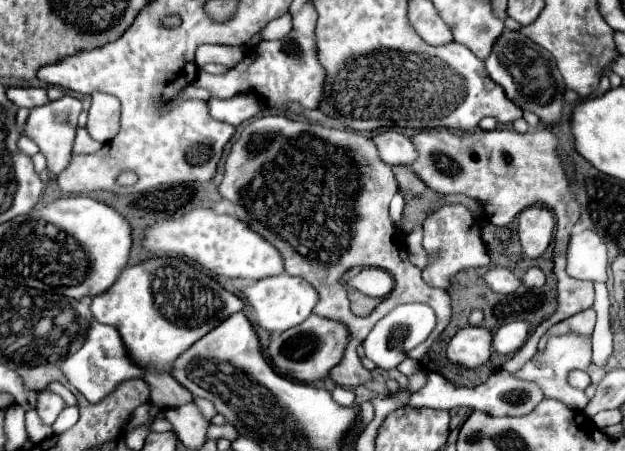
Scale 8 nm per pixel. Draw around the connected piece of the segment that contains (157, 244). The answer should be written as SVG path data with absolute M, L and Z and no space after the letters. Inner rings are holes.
M198 207L180 219L156 223L152 229L146 231L144 245L156 255L162 255L162 253L186 255L198 261L208 271L212 271L214 275L240 277L240 279L264 279L264 277L284 273L284 259L280 251L272 247L272 243L264 241L262 235L256 235L256 231L248 227L248 223L232 215L218 215L212 209Z

